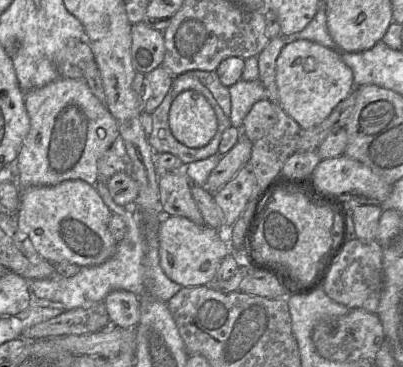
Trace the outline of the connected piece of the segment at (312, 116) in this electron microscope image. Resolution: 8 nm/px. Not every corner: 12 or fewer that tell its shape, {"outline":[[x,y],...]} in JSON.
{"outline":[[300,39],[276,60],[278,102],[302,129],[355,89],[341,56]]}

